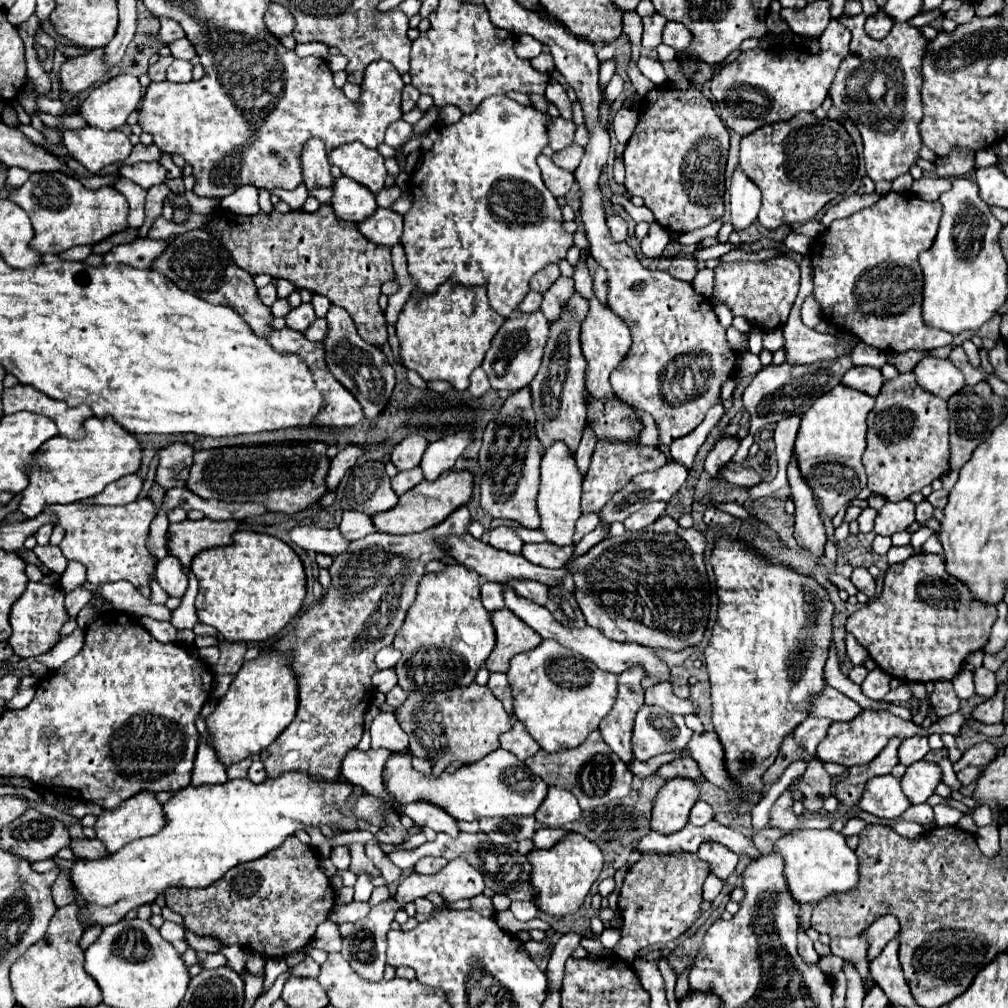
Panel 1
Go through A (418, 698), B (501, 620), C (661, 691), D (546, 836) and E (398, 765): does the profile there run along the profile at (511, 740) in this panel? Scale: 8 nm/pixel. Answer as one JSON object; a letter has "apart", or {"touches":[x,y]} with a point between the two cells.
{"A":{"touches":[502,734]},"B":"apart","C":"apart","D":"apart","E":{"touches":[512,753]}}

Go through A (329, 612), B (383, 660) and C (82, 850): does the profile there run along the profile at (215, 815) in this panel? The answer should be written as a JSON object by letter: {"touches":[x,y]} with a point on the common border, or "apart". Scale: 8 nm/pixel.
{"A":{"touches":[305,774]},"B":"apart","C":{"touches":[92,859]}}

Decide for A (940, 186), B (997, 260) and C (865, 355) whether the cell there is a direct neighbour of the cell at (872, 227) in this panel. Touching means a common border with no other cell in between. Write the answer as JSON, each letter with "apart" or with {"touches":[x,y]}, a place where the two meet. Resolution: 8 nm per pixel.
{"A":{"touches":[921,197]},"B":{"touches":[922,276]},"C":{"touches":[874,347]}}

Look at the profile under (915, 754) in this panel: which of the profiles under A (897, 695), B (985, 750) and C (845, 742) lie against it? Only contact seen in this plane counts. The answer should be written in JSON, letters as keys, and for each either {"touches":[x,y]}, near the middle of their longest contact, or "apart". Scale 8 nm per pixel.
{"A":"apart","B":"apart","C":{"touches":[915,735]}}

